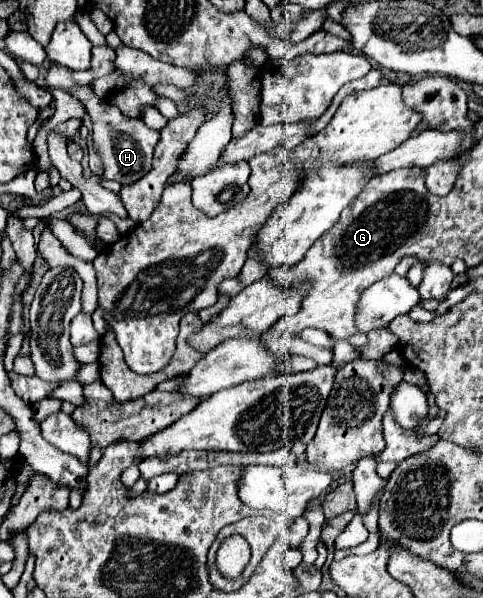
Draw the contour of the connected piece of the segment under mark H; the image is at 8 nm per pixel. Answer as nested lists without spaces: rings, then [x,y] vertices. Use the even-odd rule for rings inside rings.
[[[52,66],[48,70],[46,76],[50,86],[62,88],[66,92],[70,92],[74,98],[82,100],[82,104],[86,106],[88,116],[92,118],[92,134],[94,134],[94,148],[104,164],[104,178],[106,180],[116,180],[122,186],[138,182],[140,178],[144,178],[144,174],[148,174],[148,170],[152,170],[152,158],[154,158],[154,148],[160,140],[160,134],[156,130],[150,130],[142,120],[130,120],[124,118],[120,114],[120,110],[116,110],[116,106],[106,104],[102,98],[98,98],[92,88],[88,86],[76,86],[72,82],[72,70],[60,68],[60,66]]]

